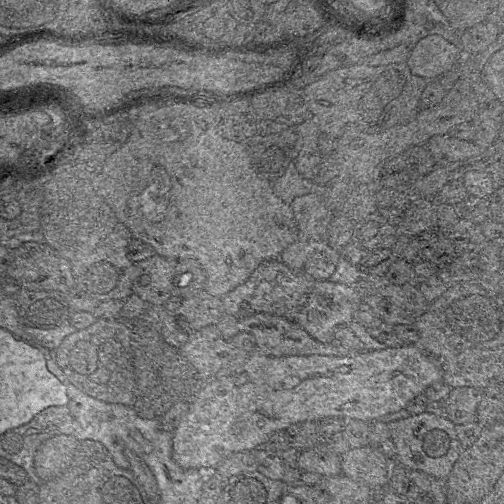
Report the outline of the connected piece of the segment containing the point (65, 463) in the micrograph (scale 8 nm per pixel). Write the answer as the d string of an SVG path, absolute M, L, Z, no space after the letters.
M57 435L41 444L34 456L34 468L43 482L58 477L69 467L79 443L73 436Z

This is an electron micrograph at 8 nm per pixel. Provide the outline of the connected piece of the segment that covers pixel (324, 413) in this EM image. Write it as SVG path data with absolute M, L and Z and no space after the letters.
M419 345L388 347L382 350L352 352L347 356L270 356L255 351L240 372L208 380L193 397L191 409L173 431L173 460L182 468L215 471L229 455L252 451L265 446L276 431L304 421L316 421L329 417L373 422L387 414L405 409L416 396L424 393L434 382L443 380L439 364Z

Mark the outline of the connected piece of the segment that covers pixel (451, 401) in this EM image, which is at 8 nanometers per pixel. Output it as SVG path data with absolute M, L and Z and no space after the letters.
M474 387L452 388L445 399L447 418L455 425L477 421L477 407L483 397L483 390Z

